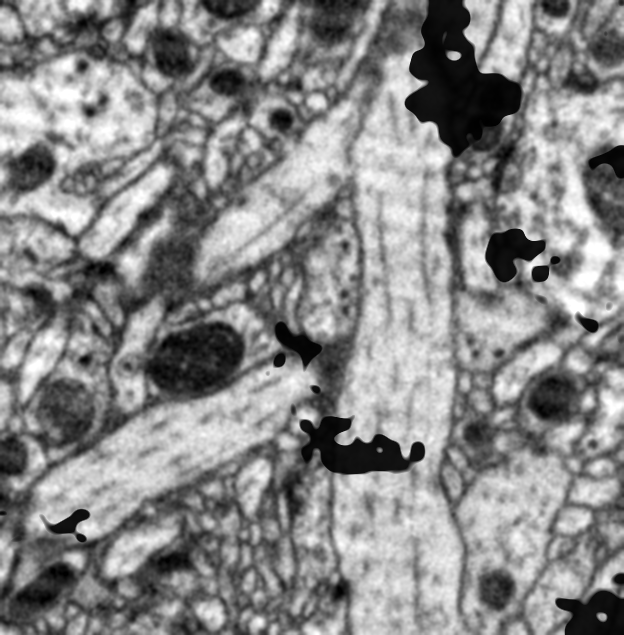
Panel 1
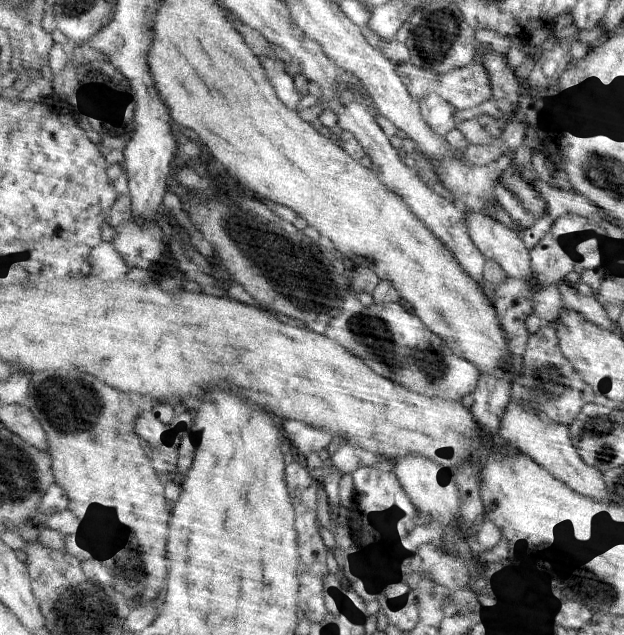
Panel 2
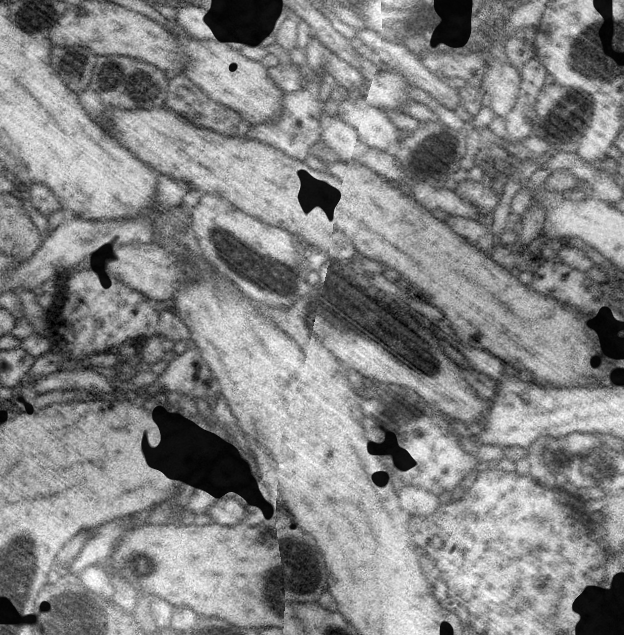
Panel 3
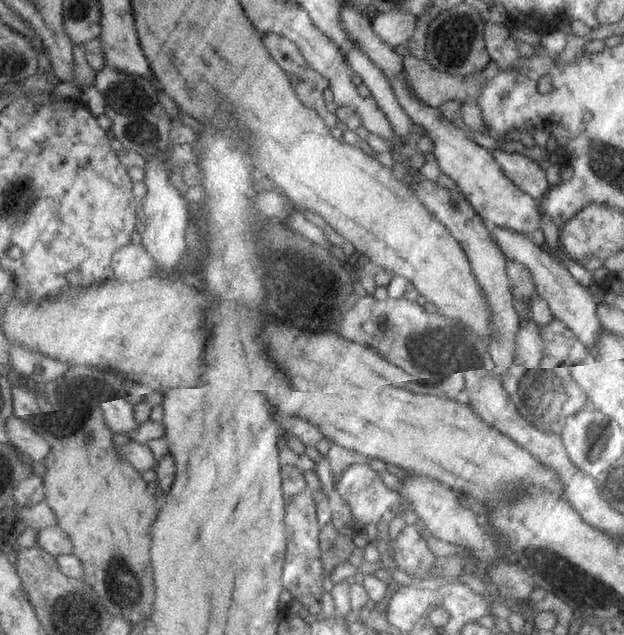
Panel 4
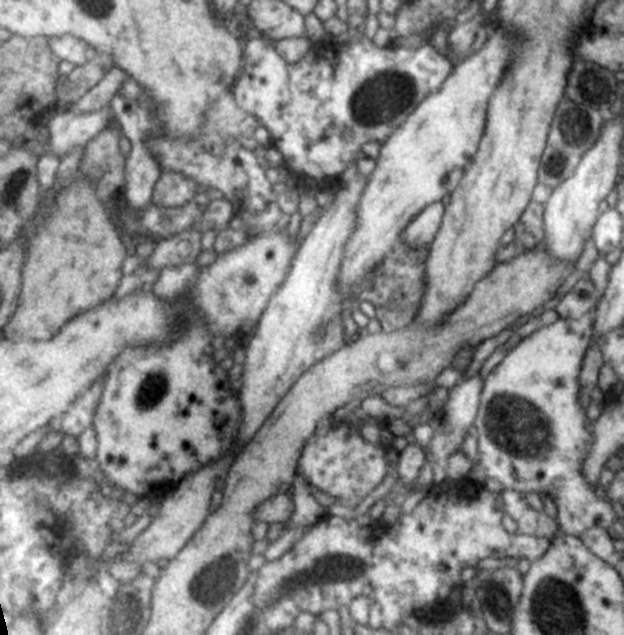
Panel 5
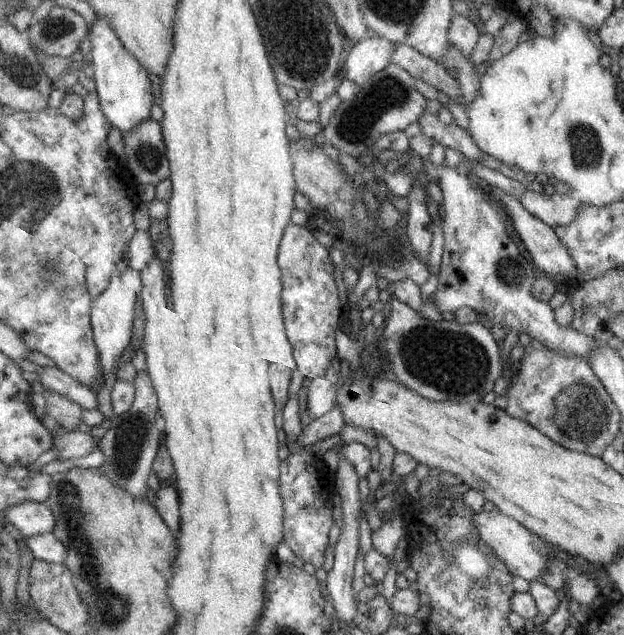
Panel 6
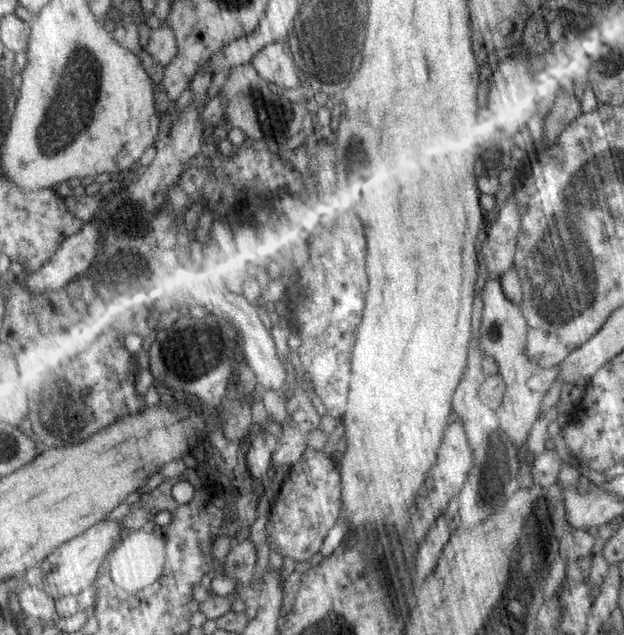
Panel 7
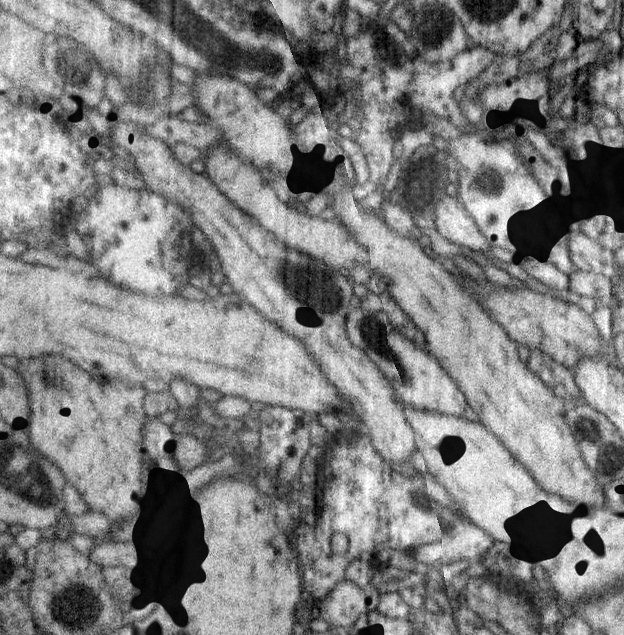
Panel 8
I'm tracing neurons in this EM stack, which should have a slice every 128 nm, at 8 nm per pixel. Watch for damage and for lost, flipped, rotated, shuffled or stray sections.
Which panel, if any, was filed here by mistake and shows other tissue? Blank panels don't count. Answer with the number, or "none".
none

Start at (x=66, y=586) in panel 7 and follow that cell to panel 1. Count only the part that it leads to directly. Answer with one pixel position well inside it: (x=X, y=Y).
(x=126, y=555)

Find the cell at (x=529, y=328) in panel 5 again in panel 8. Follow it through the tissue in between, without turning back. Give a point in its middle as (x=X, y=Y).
(x=542, y=272)

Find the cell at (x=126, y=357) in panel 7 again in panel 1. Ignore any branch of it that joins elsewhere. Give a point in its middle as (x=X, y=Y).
(x=71, y=407)

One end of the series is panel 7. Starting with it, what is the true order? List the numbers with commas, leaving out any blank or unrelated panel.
7, 6, 1, 4, 2, 3, 8, 5

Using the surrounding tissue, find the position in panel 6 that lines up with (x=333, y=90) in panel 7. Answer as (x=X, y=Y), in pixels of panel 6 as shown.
(x=299, y=94)

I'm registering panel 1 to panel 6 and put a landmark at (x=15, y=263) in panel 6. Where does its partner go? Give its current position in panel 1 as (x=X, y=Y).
(x=590, y=256)

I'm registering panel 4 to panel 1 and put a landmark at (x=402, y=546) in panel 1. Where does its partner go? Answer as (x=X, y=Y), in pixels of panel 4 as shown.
(x=216, y=552)

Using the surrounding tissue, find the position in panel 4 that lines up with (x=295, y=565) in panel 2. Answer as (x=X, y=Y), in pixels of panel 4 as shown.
(x=279, y=567)

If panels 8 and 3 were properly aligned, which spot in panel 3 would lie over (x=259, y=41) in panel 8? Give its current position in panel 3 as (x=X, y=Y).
(x=584, y=289)

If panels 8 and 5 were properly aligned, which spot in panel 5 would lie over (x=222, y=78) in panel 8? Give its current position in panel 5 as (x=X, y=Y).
(x=280, y=559)

